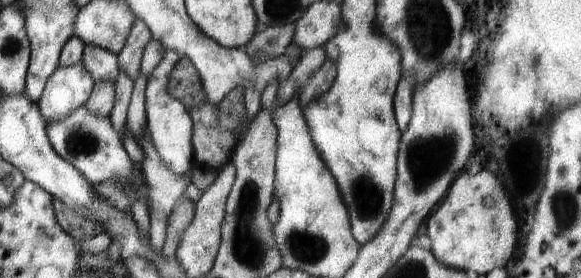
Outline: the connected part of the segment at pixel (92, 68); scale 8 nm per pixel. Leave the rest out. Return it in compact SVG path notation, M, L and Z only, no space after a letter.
M85 44L80 62L90 72L94 81L112 80L115 83L119 72L117 60L116 54L94 44Z

